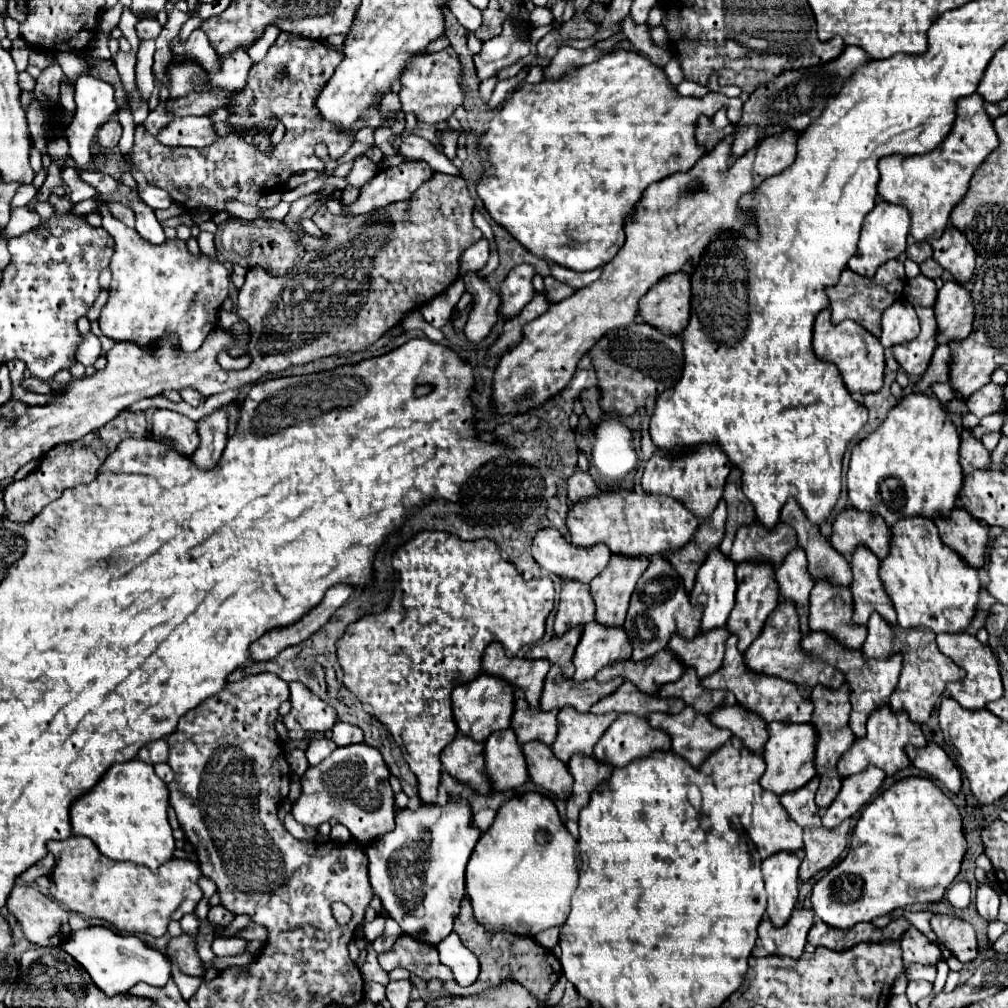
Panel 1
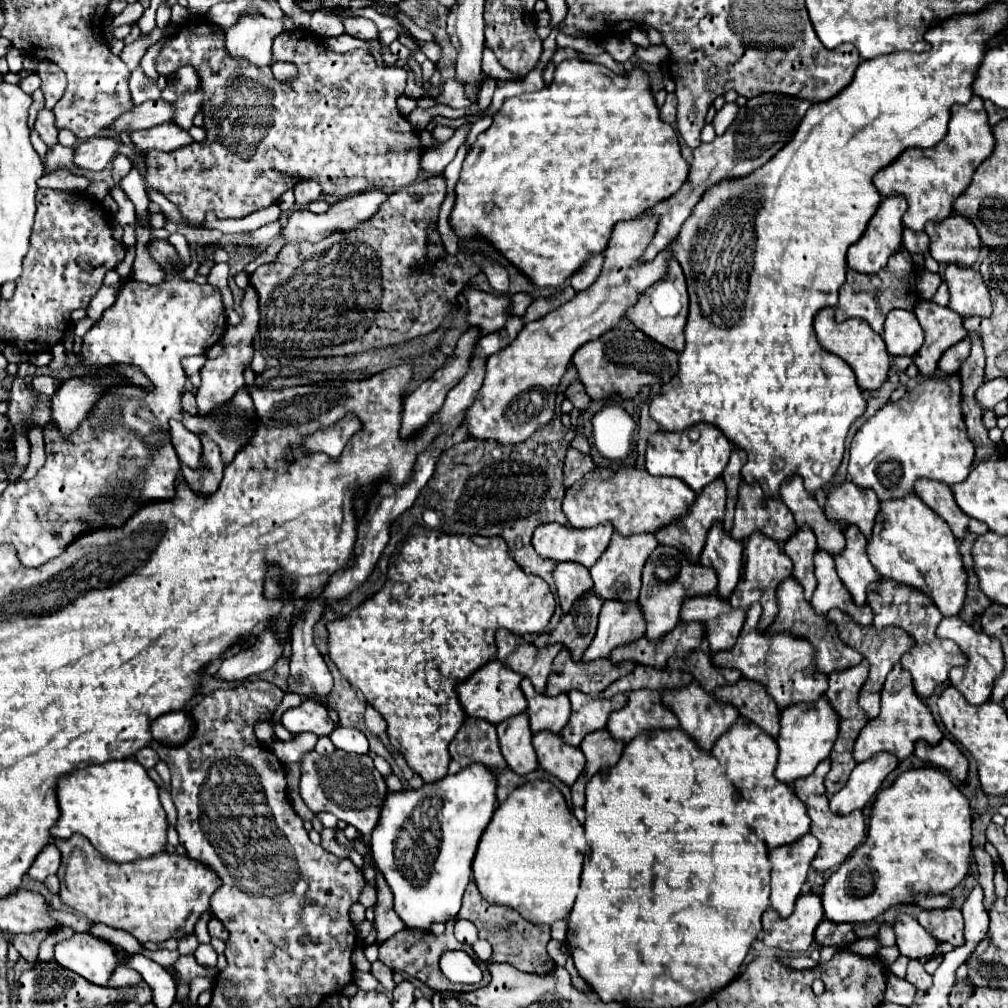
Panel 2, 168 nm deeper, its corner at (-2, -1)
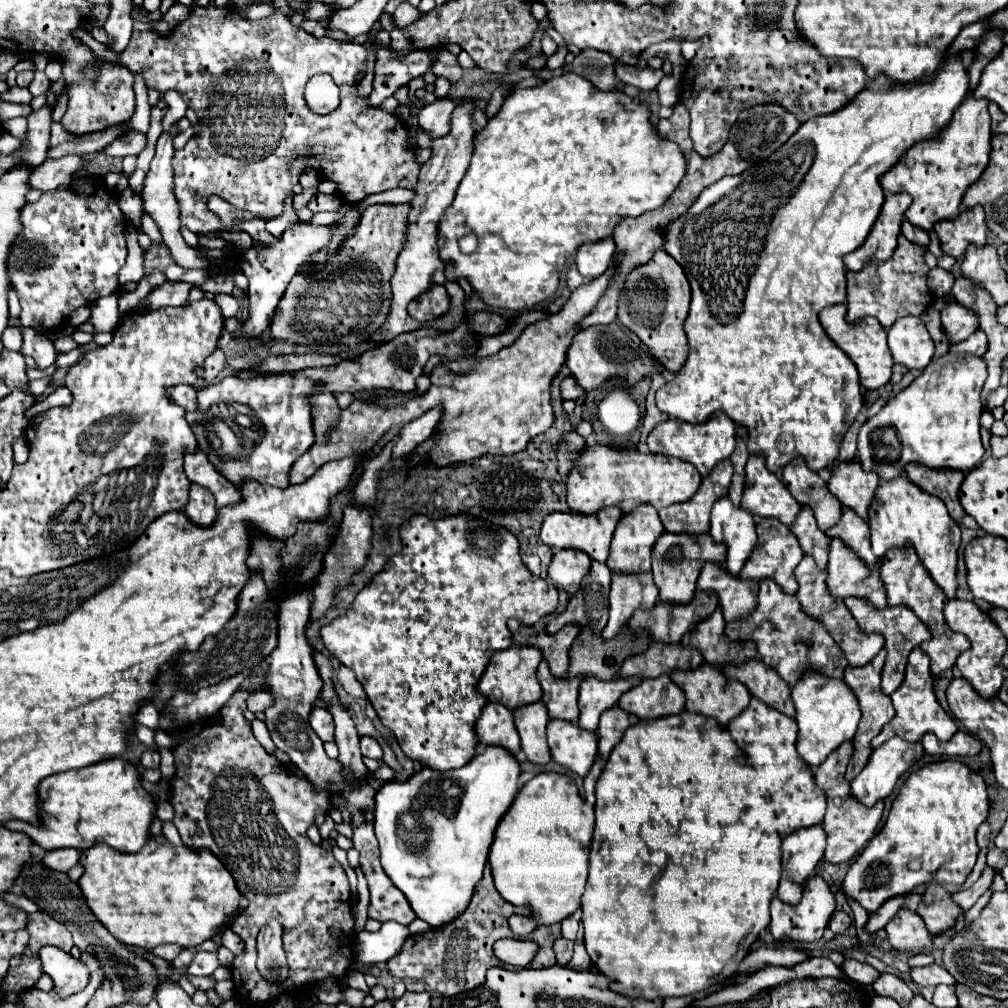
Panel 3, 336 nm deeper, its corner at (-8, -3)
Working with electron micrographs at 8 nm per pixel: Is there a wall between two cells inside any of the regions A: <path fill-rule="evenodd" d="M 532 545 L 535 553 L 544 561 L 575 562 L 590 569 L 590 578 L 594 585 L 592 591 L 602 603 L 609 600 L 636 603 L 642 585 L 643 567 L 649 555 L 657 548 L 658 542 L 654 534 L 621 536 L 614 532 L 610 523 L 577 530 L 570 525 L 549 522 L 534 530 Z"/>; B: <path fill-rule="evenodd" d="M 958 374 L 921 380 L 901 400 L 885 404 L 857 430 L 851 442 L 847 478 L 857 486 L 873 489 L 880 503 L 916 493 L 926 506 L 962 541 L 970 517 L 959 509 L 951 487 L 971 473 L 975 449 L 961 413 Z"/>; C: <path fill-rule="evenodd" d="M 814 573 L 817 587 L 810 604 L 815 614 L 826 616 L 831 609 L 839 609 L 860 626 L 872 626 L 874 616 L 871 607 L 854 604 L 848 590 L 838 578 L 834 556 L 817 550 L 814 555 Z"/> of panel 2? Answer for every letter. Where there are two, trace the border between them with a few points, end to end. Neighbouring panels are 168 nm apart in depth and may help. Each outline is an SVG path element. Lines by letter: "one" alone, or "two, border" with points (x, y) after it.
A: two, border (614, 532), (603, 553), (589, 568)
B: two, border (950, 487), (941, 481), (923, 478), (915, 484), (916, 492)
C: one

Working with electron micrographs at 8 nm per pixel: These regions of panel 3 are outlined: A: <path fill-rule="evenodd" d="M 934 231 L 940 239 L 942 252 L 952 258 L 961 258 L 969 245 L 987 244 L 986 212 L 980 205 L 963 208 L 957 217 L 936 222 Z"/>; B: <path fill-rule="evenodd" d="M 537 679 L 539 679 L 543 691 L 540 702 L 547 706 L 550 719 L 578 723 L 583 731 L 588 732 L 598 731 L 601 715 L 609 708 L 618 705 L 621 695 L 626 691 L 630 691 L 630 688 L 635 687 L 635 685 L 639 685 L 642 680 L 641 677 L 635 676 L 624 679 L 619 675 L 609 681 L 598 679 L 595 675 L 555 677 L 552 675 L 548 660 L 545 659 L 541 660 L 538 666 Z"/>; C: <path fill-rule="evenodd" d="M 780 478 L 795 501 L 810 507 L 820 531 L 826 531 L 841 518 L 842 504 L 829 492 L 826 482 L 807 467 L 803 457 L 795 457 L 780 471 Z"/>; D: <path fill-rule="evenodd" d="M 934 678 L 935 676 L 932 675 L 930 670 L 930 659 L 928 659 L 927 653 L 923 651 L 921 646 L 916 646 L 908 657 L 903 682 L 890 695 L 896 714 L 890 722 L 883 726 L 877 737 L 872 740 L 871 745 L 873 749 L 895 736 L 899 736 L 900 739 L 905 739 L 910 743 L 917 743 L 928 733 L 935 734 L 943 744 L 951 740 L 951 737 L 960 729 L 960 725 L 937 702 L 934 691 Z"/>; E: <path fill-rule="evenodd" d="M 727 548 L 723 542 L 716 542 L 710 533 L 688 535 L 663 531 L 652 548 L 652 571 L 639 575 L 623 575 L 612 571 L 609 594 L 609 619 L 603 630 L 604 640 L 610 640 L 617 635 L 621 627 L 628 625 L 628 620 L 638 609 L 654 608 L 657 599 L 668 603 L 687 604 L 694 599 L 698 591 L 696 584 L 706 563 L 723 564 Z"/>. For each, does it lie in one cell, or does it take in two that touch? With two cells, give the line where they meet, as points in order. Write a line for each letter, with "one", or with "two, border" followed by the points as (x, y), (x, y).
A: one
B: two, border (583, 677), (577, 691), (578, 722)
C: one
D: one
E: two, border (652, 571), (651, 575), (654, 584), (658, 588), (659, 598)

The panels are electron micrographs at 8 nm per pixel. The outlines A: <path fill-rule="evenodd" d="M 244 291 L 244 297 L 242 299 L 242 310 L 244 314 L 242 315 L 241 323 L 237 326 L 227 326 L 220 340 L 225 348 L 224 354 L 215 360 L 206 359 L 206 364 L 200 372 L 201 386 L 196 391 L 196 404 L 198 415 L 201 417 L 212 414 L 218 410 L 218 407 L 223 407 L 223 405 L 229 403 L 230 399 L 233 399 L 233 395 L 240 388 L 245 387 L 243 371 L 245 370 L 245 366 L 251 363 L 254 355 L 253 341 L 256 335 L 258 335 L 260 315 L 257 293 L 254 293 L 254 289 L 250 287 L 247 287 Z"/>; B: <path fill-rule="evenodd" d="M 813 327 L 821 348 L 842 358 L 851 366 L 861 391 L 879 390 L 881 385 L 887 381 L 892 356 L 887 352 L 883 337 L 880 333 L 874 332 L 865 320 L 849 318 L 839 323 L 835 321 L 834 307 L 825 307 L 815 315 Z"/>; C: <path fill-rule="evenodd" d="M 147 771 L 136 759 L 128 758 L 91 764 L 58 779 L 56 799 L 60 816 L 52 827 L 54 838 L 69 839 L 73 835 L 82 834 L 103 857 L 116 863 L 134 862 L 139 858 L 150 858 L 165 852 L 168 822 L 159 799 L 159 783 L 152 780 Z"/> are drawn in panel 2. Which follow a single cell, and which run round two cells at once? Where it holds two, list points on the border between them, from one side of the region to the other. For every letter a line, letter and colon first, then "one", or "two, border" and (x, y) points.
A: one
B: one
C: one

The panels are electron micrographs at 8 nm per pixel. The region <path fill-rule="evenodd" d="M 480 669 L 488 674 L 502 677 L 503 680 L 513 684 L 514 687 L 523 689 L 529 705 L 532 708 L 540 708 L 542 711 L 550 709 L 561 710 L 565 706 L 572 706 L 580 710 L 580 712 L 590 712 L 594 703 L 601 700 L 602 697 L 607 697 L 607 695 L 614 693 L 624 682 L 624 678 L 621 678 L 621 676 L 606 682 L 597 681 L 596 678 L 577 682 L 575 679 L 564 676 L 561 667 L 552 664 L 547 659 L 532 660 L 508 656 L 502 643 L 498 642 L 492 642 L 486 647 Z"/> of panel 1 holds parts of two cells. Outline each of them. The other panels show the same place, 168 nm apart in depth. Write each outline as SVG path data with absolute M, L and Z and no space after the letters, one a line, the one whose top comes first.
M492 642L486 647L480 669L502 677L514 687L520 687L525 692L529 705L540 708L544 681L551 664L547 659L532 660L508 656L502 643Z
M551 664L544 681L540 709L542 711L561 710L565 706L572 706L580 712L590 712L594 703L614 693L623 682L624 678L621 676L606 682L597 681L596 678L577 682L564 676L559 665Z

